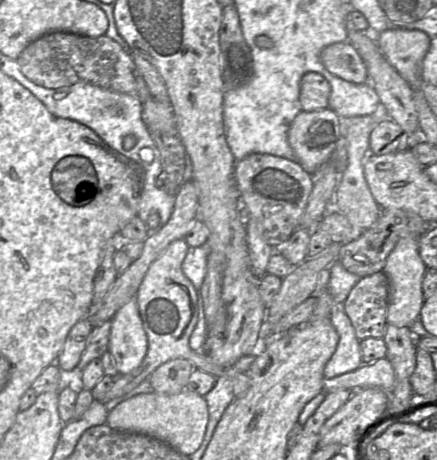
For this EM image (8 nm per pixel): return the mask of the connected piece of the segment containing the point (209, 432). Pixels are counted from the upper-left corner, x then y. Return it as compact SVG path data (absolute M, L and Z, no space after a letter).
M217 377L214 387L204 397L208 405L209 413L204 439L208 439L213 436L224 411L235 399L231 377Z

